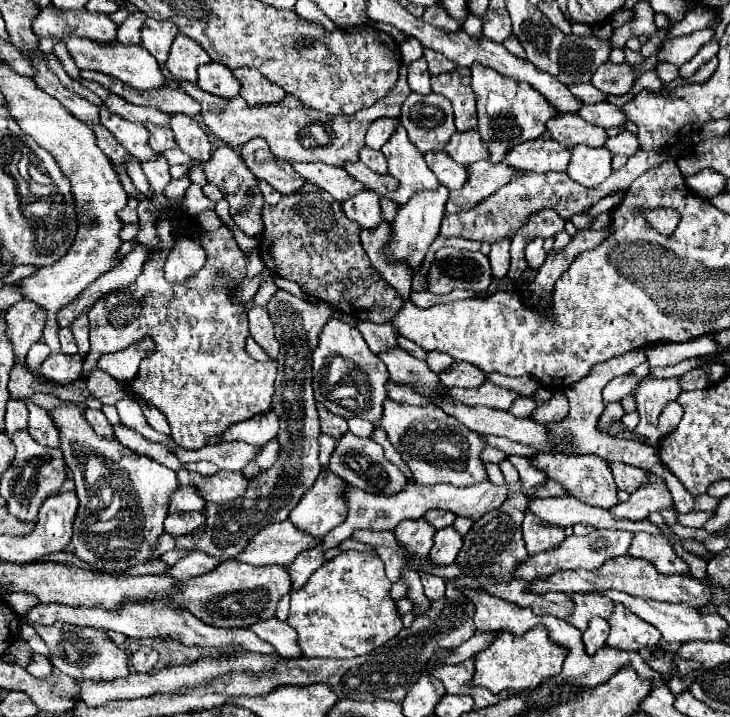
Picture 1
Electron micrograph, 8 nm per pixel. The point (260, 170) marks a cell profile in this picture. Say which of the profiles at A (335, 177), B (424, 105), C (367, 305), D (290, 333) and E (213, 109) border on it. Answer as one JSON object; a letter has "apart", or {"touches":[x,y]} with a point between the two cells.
{"A":{"touches":[297,172]},"B":"apart","C":{"touches":[296,191]},"D":"apart","E":{"touches":[268,146]}}

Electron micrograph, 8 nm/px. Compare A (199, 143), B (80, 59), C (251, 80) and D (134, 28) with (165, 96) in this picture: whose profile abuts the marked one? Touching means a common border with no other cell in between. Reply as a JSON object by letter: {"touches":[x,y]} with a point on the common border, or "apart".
{"A":{"touches":[185,115]},"B":{"touches":[121,80]},"C":"apart","D":"apart"}

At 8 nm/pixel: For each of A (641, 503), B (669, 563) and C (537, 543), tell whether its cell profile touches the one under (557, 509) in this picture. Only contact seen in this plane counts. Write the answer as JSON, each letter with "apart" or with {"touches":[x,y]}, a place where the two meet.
{"A":{"touches":[625,518]},"B":{"touches":[650,533]},"C":{"touches":[545,520]}}

